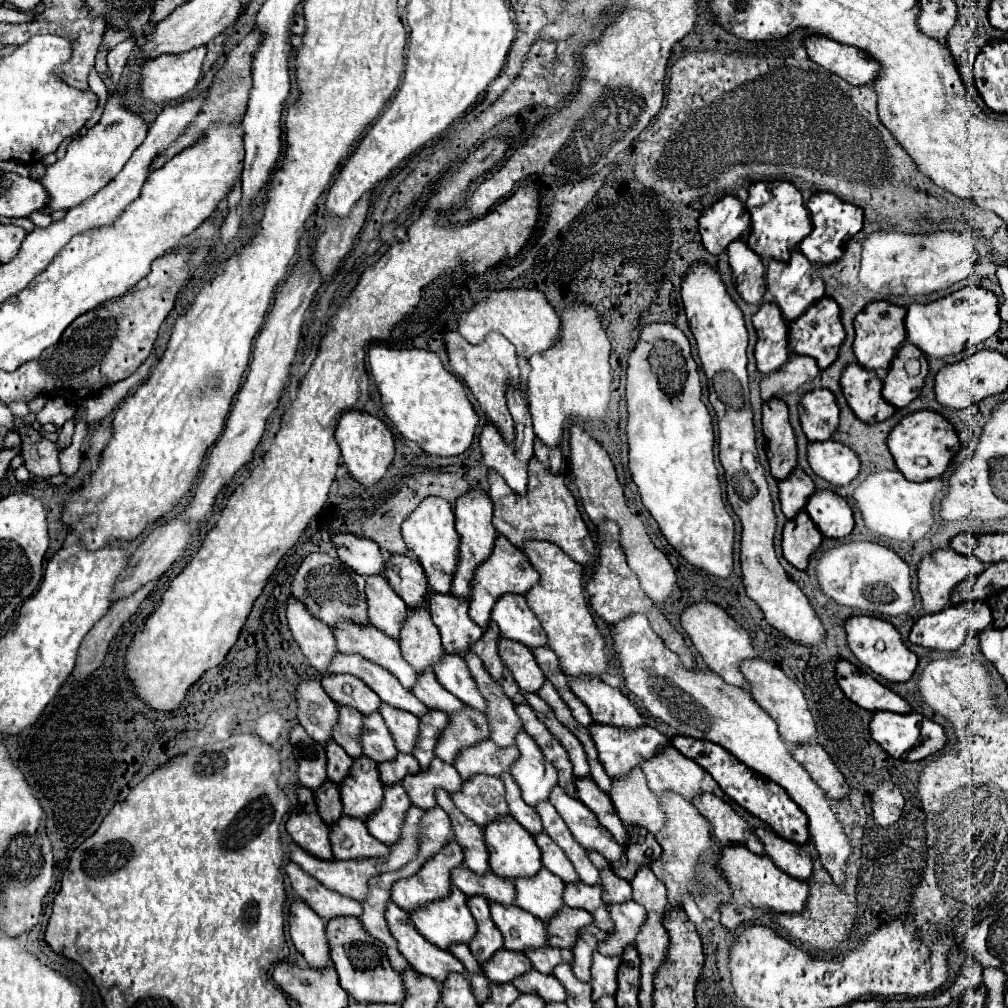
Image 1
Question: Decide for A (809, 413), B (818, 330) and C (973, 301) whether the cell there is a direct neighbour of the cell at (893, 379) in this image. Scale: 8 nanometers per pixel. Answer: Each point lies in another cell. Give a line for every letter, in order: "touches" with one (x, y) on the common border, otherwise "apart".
A: apart
B: apart
C: touches (917, 347)

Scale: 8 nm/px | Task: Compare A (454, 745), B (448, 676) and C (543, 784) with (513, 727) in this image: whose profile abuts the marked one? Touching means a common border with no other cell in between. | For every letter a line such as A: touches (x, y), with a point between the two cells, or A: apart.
A: touches (489, 724)
B: touches (475, 683)
C: touches (515, 735)

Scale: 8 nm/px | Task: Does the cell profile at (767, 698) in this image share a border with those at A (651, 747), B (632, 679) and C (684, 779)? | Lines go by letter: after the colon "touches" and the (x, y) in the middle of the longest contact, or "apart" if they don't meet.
A: apart
B: touches (770, 717)
C: apart

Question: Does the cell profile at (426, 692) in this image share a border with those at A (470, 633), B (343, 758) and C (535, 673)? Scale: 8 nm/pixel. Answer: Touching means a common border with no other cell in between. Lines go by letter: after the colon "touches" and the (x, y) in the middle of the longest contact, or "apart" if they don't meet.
A: apart
B: apart
C: apart

